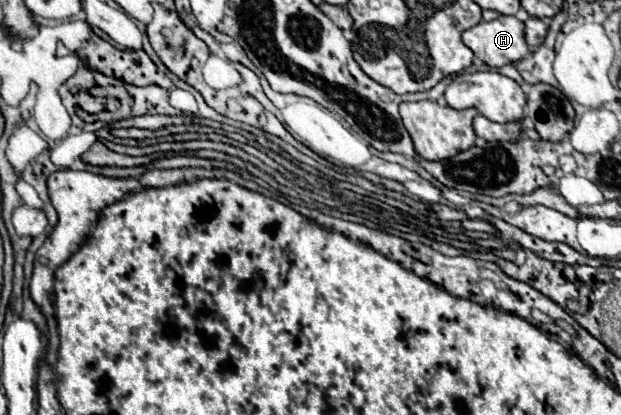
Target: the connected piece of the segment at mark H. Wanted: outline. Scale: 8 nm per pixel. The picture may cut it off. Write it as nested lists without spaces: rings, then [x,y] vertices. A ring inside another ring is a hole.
[[[498,16],[492,22],[480,22],[462,34],[464,44],[490,68],[518,62],[530,50],[524,40],[524,22],[516,16]]]

